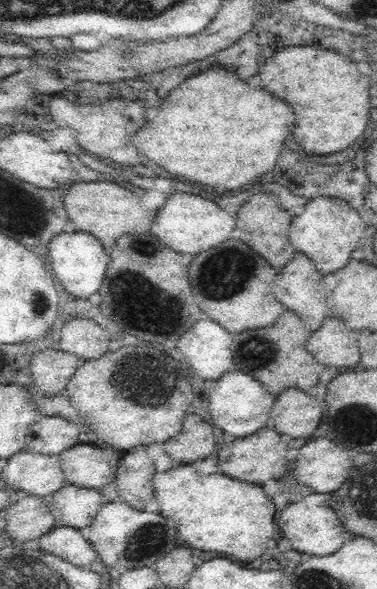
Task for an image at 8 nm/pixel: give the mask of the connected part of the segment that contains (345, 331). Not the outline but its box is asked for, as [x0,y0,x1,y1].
[308,315,361,369]

